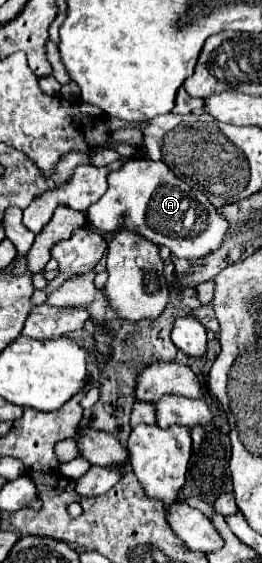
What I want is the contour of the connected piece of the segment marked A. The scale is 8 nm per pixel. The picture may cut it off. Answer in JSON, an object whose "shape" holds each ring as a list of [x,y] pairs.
{"shape":[[[134,157],[108,175],[108,191],[100,201],[90,205],[88,221],[106,233],[126,223],[128,229],[136,229],[150,241],[170,247],[172,255],[182,259],[200,259],[220,249],[230,227],[226,217],[202,191],[178,179],[162,161],[144,157]]]}

